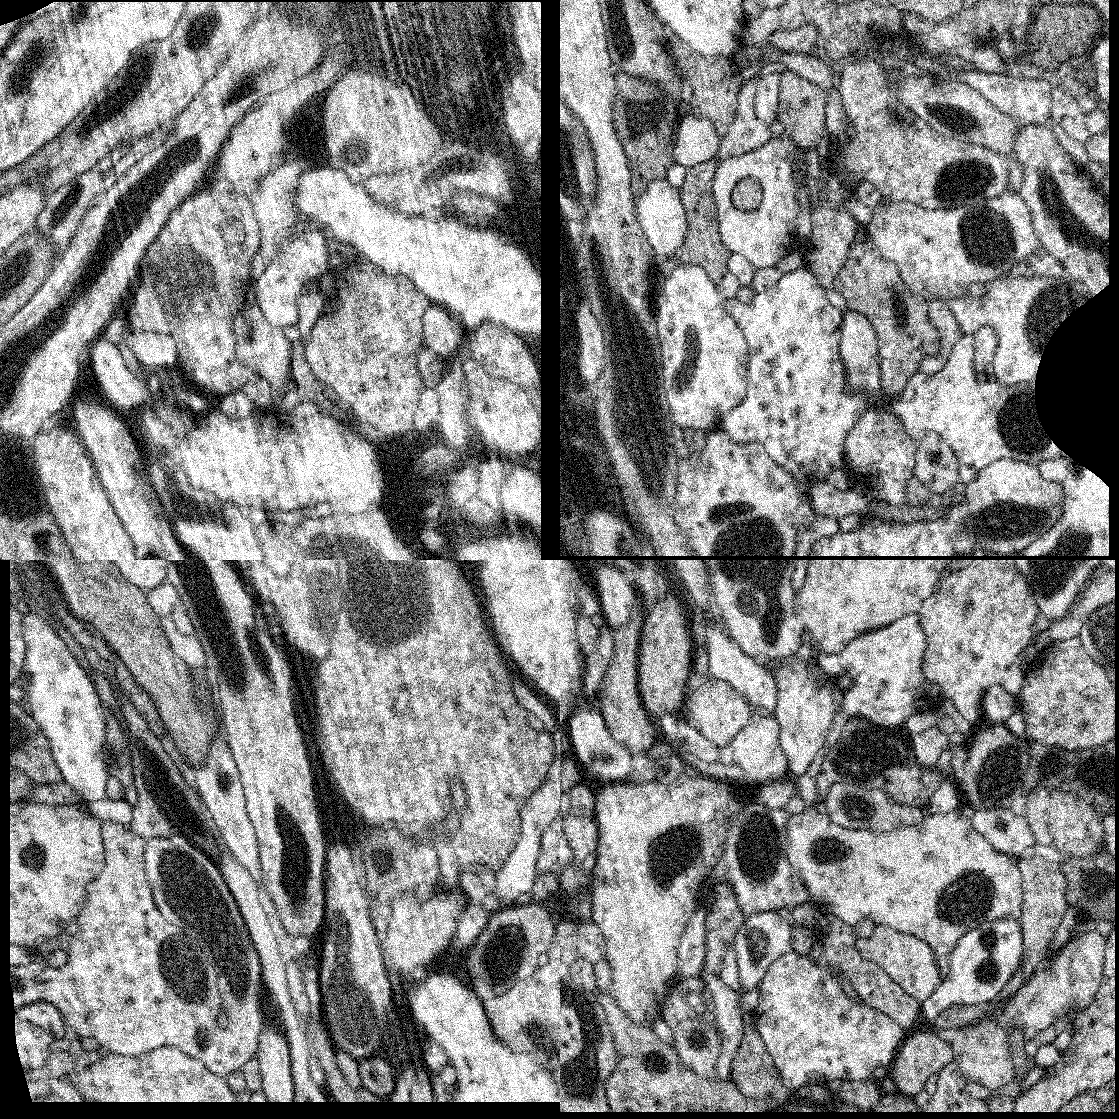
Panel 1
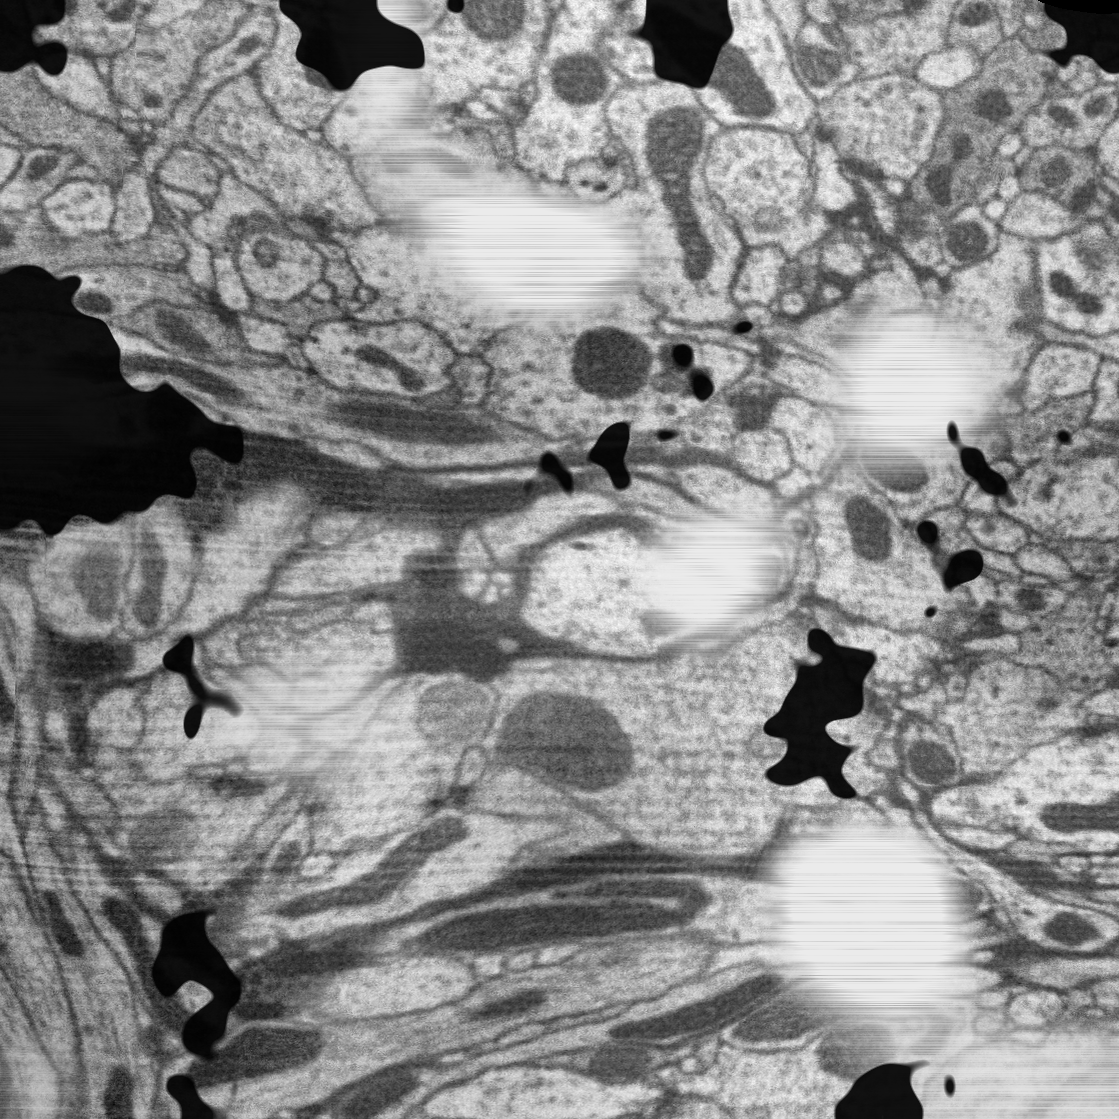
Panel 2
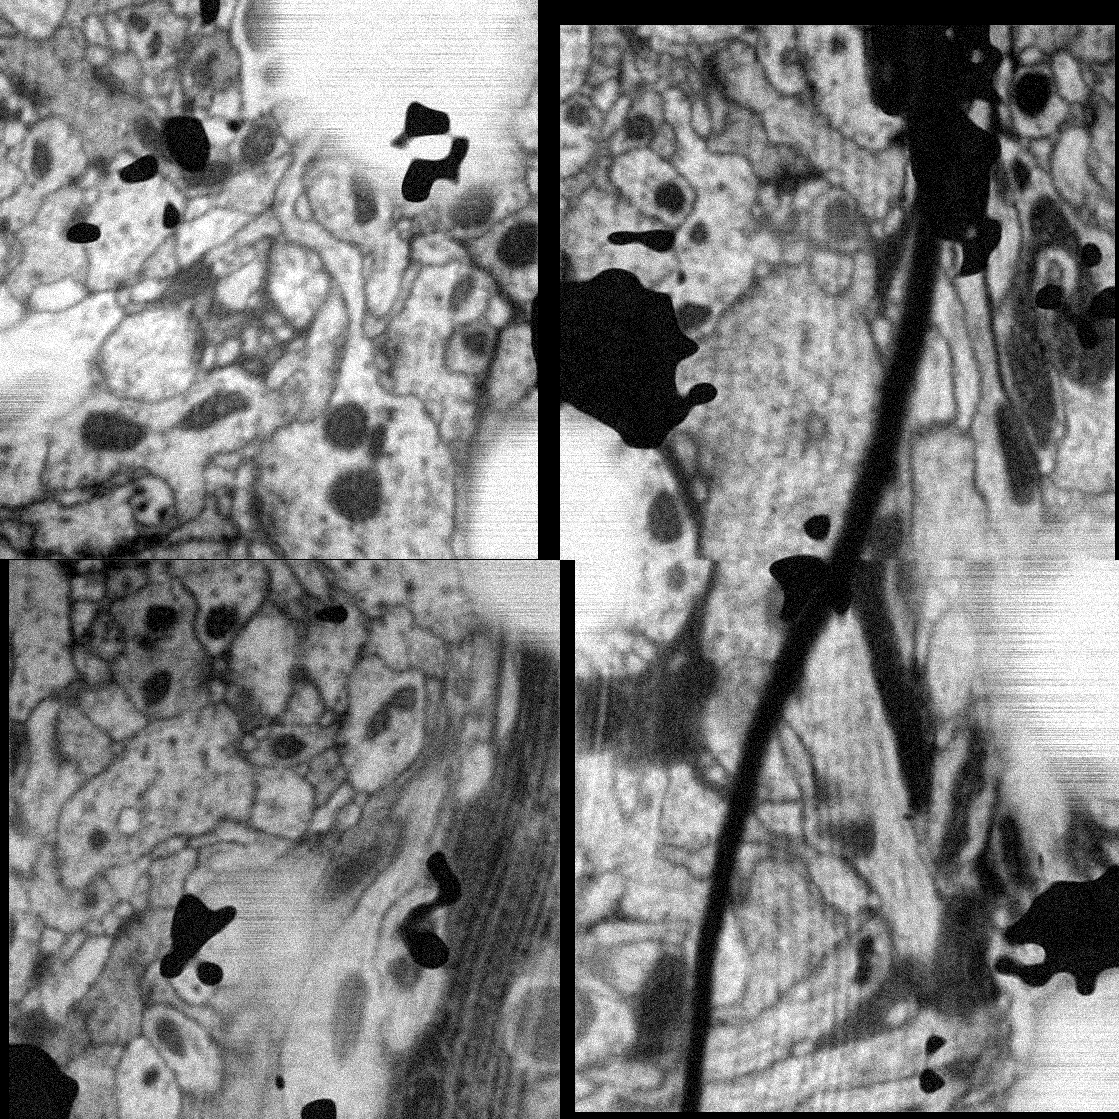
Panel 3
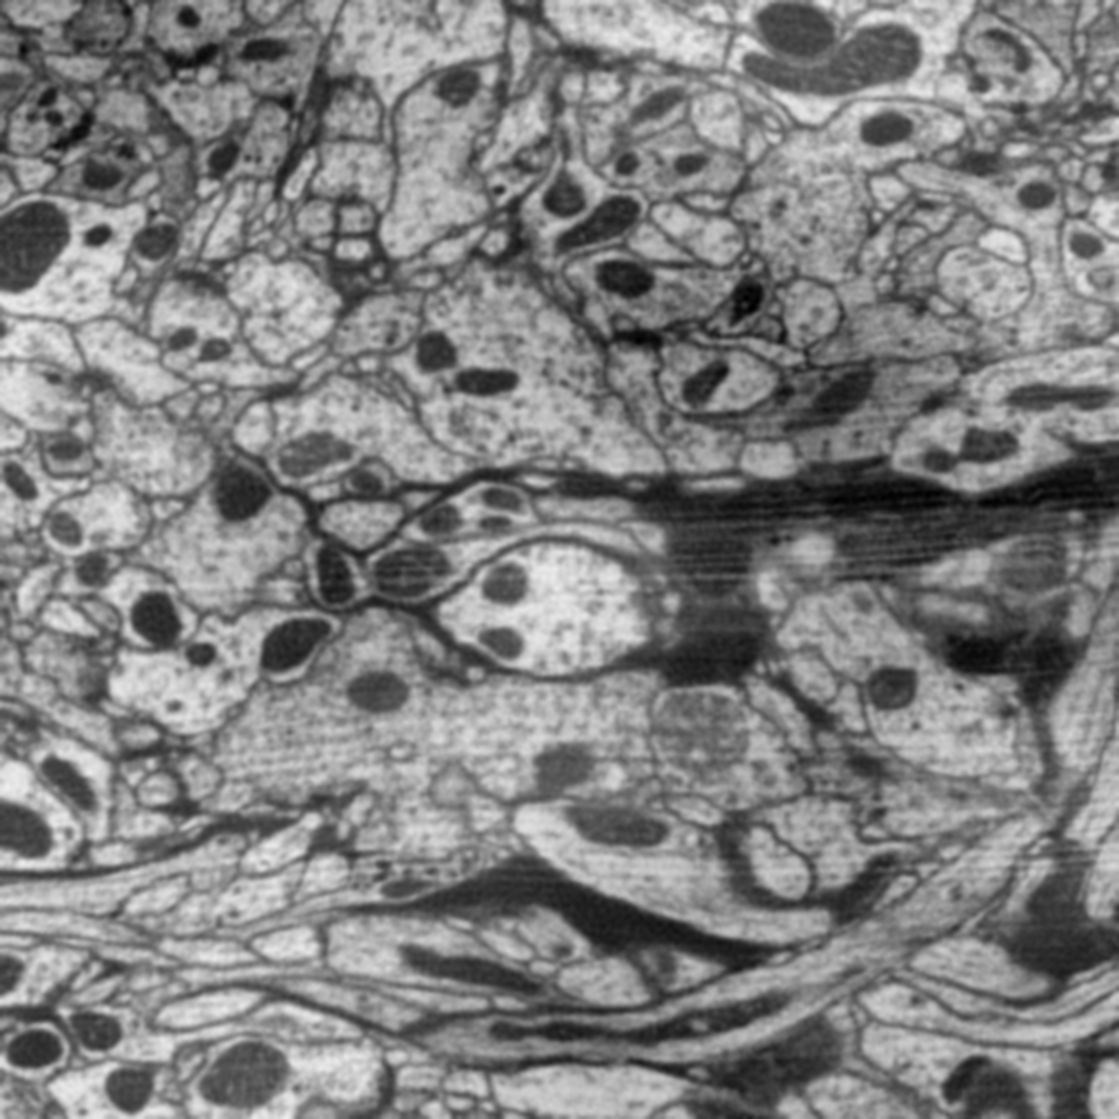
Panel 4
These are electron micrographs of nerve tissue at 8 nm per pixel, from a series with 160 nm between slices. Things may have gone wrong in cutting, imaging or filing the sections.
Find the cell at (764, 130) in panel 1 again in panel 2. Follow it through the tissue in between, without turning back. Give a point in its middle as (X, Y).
(235, 200)

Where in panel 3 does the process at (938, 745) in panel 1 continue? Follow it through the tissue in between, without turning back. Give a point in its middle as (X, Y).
(234, 291)

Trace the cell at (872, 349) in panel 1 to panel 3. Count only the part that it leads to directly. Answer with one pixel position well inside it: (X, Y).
(228, 581)

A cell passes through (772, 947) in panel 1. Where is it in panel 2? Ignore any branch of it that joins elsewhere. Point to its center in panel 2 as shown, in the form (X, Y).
(979, 497)

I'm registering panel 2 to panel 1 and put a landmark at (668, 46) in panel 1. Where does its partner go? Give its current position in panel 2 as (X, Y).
(99, 259)

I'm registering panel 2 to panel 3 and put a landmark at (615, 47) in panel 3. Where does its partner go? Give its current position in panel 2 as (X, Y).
(1088, 571)

